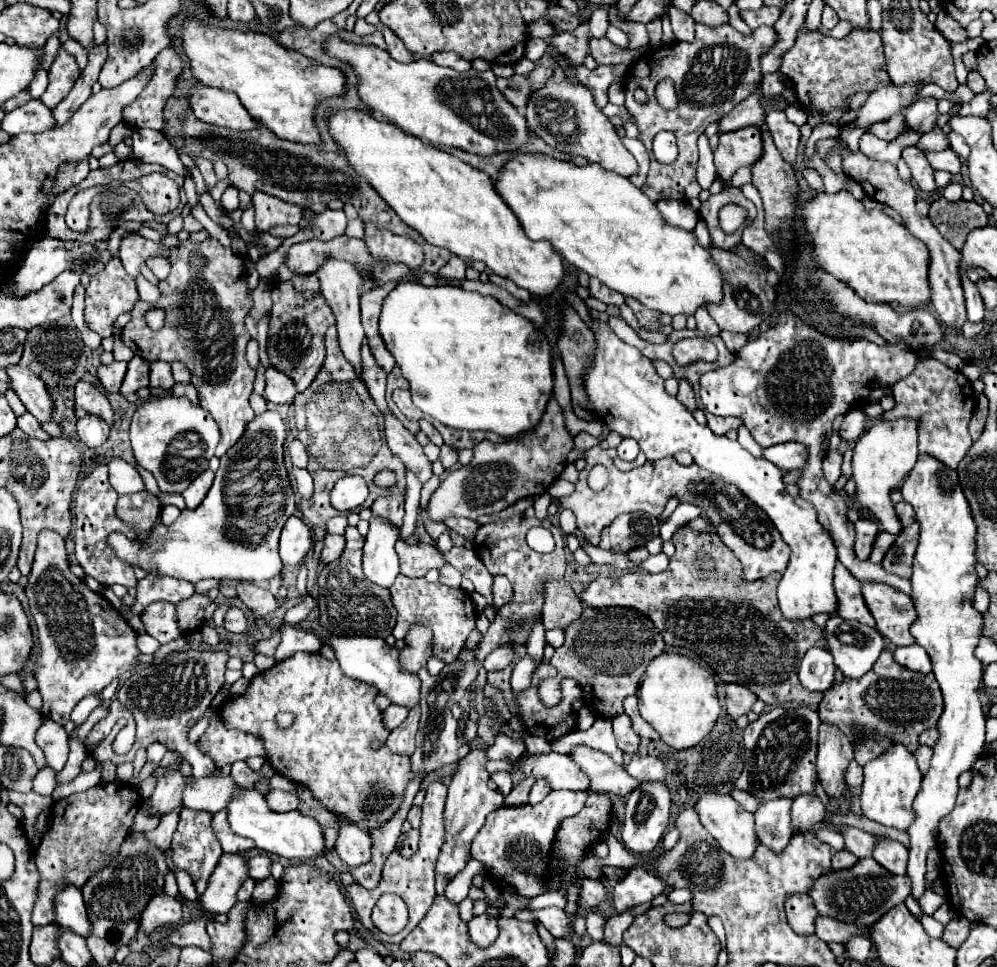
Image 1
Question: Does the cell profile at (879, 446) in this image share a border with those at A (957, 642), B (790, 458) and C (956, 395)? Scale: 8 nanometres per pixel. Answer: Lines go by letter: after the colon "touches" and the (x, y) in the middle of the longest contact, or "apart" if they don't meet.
A: touches (909, 471)
B: apart
C: touches (908, 421)

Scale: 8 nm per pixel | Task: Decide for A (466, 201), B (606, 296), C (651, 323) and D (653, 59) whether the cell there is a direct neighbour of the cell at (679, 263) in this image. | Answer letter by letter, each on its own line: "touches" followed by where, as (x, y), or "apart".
A: touches (522, 226)
B: touches (608, 286)
C: touches (643, 304)
D: touches (646, 196)

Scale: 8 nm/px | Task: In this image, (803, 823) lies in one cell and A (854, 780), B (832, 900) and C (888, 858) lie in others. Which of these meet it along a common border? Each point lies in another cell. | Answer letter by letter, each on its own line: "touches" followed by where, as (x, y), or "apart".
A: apart
B: apart
C: apart

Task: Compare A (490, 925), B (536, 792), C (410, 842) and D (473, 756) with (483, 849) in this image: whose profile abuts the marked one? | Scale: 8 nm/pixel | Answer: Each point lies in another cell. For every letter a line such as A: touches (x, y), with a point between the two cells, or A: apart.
A: apart
B: touches (540, 800)
C: apart
D: touches (480, 828)

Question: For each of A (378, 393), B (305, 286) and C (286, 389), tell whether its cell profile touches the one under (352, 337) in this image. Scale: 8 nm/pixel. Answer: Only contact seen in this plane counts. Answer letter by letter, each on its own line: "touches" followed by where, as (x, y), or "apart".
A: touches (360, 357)
B: touches (318, 281)
C: apart

